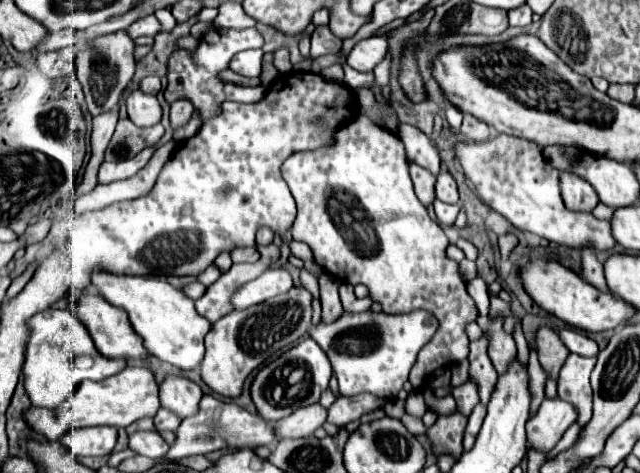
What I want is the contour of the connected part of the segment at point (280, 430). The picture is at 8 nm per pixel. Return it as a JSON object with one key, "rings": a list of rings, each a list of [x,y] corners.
{"rings":[[[319,403],[299,407],[291,415],[279,419],[273,423],[275,437],[277,439],[287,439],[287,437],[311,437],[317,427],[325,423],[327,409],[323,409]]]}

